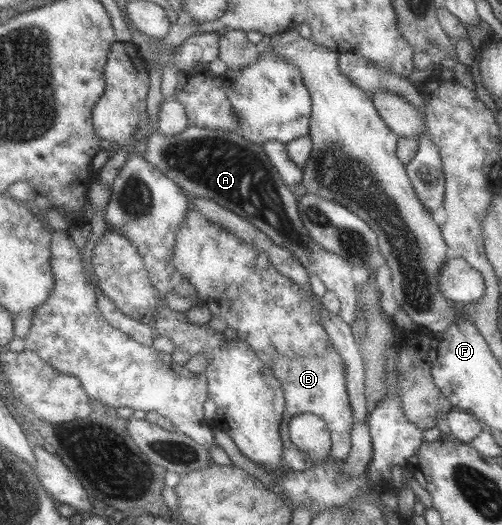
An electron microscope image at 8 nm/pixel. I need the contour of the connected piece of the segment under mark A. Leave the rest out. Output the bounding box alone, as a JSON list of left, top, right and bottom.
[144,124,358,324]

